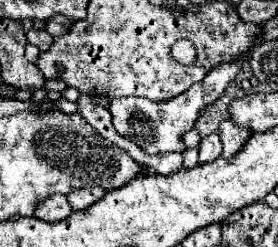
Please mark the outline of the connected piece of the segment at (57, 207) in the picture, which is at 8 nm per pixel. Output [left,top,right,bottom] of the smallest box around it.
[35,195,73,221]

